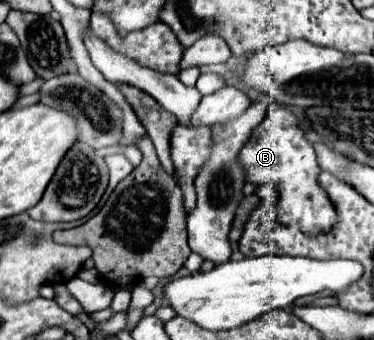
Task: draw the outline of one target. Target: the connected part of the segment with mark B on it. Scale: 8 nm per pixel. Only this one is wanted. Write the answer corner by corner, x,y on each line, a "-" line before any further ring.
274,101
270,103
264,121
254,127
250,139
242,143
238,163
246,173
246,183
276,185
278,203
270,211
276,223
296,227
306,237
330,233
338,223
336,207
318,183
318,175
322,173
322,169
318,165
316,151
306,139
306,131
300,127
300,119
288,107
282,107

